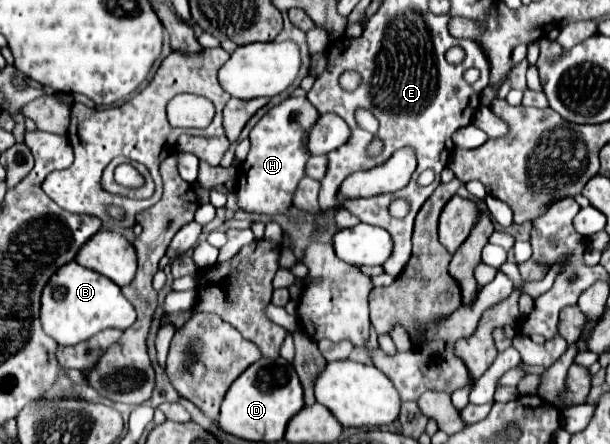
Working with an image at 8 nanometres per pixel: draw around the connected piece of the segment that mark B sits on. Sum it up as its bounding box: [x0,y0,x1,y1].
[40,262,136,346]

